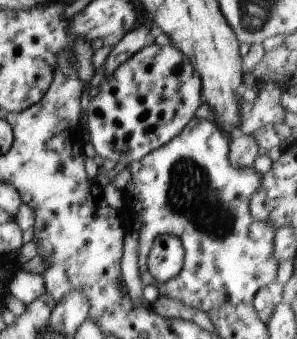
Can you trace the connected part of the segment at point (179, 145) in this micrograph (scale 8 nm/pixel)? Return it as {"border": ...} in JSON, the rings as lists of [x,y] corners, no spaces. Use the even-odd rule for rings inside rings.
{"border":[[[192,118],[190,123],[170,143],[151,151],[130,165],[134,175],[134,207],[140,223],[138,273],[141,285],[155,285],[159,295],[167,295],[186,307],[209,312],[214,307],[232,303],[252,303],[256,292],[268,283],[276,282],[278,261],[274,259],[275,231],[270,223],[256,221],[250,213],[250,199],[262,185],[262,173],[254,166],[238,169],[230,163],[228,151],[233,134],[222,131],[214,120]],[[157,235],[175,235],[182,242],[184,259],[176,277],[158,283],[148,271],[148,258]]]}

